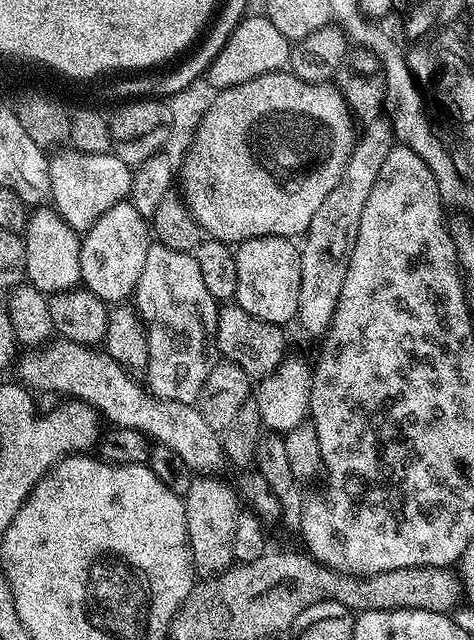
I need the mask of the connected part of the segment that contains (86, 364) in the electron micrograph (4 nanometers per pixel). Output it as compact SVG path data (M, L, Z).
M57 339L44 347L30 348L26 353L29 354L25 358L23 358L24 356L20 358L20 361L22 360L20 384L33 391L54 395L66 393L64 395L66 398L87 402L91 408L101 414L108 424L110 421L113 427L134 429L144 437L152 439L157 445L175 451L175 455L179 455L179 459L183 459L183 463L187 463L187 467L191 467L194 475L217 475L222 472L221 465L224 466L226 460L225 452L221 446L221 433L207 424L207 419L203 419L196 404L184 405L174 401L164 401L161 397L153 396L142 382L141 385L137 382L140 380L136 376L130 375L122 365L115 363L115 359L111 359L108 353L97 347Z

